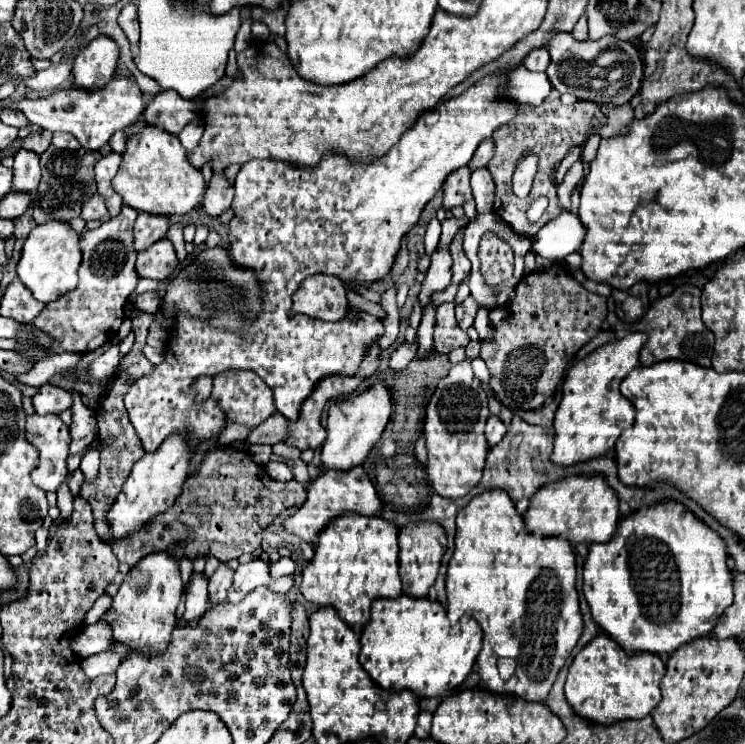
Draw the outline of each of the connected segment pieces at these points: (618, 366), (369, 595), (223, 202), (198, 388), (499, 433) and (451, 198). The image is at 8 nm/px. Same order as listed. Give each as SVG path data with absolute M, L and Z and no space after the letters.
M632 332L622 340L614 340L596 348L584 360L570 368L554 418L554 452L550 458L552 462L570 466L602 456L616 444L622 430L632 426L636 410L632 402L628 402L628 398L620 394L620 382L634 366L638 366L640 346L644 344L644 340L646 334Z
M352 512L336 516L320 532L316 554L302 570L300 592L308 602L334 606L346 624L364 626L374 598L396 598L402 594L398 552L398 528L390 520Z
M224 172L214 174L202 200L204 210L210 216L220 216L226 208L230 208L232 200L234 200L234 184L226 178Z
M201 376L196 380L192 388L197 392L195 401L197 403L202 403L211 396L212 378L208 376Z
M490 414L488 422L486 422L486 440L488 440L488 444L490 446L498 444L504 434L506 434L506 424L498 416Z
M468 166L454 170L446 182L444 182L444 202L442 206L446 210L454 208L454 206L462 206L464 202L472 200L472 188L470 188L470 170Z

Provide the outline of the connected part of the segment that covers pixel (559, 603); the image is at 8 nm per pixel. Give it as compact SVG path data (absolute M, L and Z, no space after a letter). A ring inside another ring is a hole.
M484 490L484 494L478 494L476 498L472 498L472 502L468 506L464 506L458 516L456 516L456 548L454 554L448 562L448 576L446 576L446 594L448 594L448 618L450 622L458 622L462 618L462 614L472 616L474 620L480 622L482 632L484 632L484 640L482 640L482 650L478 654L478 672L482 678L482 684L496 694L514 694L514 696L522 696L524 700L546 700L558 670L564 666L566 658L570 656L572 648L576 646L578 638L582 636L582 614L580 614L580 604L578 604L578 592L576 592L576 554L572 544L564 538L564 536L538 536L526 530L524 526L524 518L522 514L518 514L512 498L508 498L508 494L504 494L504 490ZM500 658L514 658L516 660L516 672L508 678L502 680L498 676L498 660Z

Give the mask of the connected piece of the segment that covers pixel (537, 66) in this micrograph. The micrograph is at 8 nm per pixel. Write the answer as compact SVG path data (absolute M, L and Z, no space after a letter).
M536 48L522 60L522 64L528 70L542 70L542 72L548 68L548 62L550 62L550 54L546 48Z

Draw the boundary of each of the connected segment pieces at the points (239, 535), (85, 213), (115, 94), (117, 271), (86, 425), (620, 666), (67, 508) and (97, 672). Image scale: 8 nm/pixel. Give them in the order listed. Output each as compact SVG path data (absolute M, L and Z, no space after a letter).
M214 448L206 452L204 462L200 462L198 470L186 480L182 494L176 498L176 504L160 514L160 518L152 518L140 534L132 534L132 538L124 538L124 542L108 542L120 562L134 566L144 554L152 554L158 550L172 550L172 554L180 560L182 554L196 558L198 554L212 554L222 562L232 558L240 558L244 552L254 552L260 546L260 532L272 522L274 516L282 514L288 506L300 506L306 498L306 492L300 482L276 482L266 470L250 460L246 454L228 452L224 448Z
M94 194L94 198L90 198L84 206L82 206L82 218L84 220L98 220L106 214L106 206L104 206L104 198L100 198L100 194Z
M112 78L104 88L98 88L98 90L72 86L66 90L56 90L46 98L38 98L38 100L24 98L8 106L14 110L22 110L32 124L44 130L50 130L50 132L62 130L62 132L74 134L80 146L86 150L100 150L116 130L122 130L128 124L132 124L146 108L140 88L130 78Z
M124 206L116 218L110 218L102 226L80 234L82 264L78 270L80 282L76 290L70 290L64 294L64 298L46 304L44 312L32 322L56 340L56 344L48 348L50 354L64 350L90 352L116 336L116 330L124 320L124 306L138 284L138 274L134 270L136 250L132 234L136 216L138 210Z
M72 392L72 398L74 398L74 404L72 404L74 420L70 424L70 434L72 434L70 454L80 454L80 452L84 452L88 448L88 444L92 444L96 440L98 426L96 426L94 412L84 406L82 394Z
M598 634L572 660L564 694L574 712L598 724L612 724L626 718L644 718L662 700L660 682L666 674L662 656L652 652L628 654L608 634Z
M64 482L64 486L60 486L60 490L56 492L58 494L58 508L60 508L60 516L62 516L62 520L68 520L66 516L70 516L70 512L72 512L72 494L70 494L70 490L68 490L68 484Z
M114 642L110 646L110 650L104 650L100 654L84 658L82 664L84 664L86 676L96 678L96 676L102 676L102 674L114 674L120 660L124 658L124 654L128 654L128 646L124 642Z

